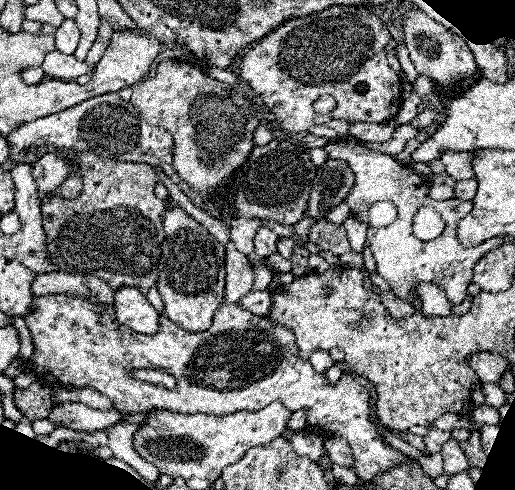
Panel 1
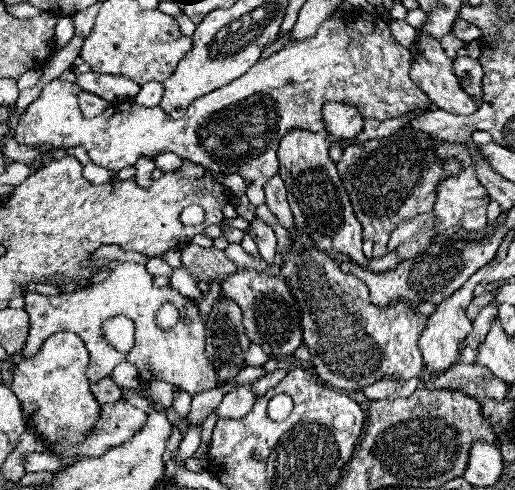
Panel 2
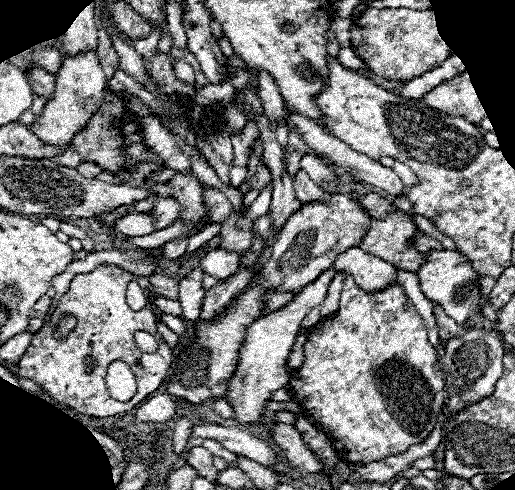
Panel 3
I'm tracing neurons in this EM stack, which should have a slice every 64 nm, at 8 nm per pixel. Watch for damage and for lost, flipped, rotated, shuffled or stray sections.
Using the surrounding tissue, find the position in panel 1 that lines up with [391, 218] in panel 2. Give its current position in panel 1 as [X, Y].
[126, 205]

